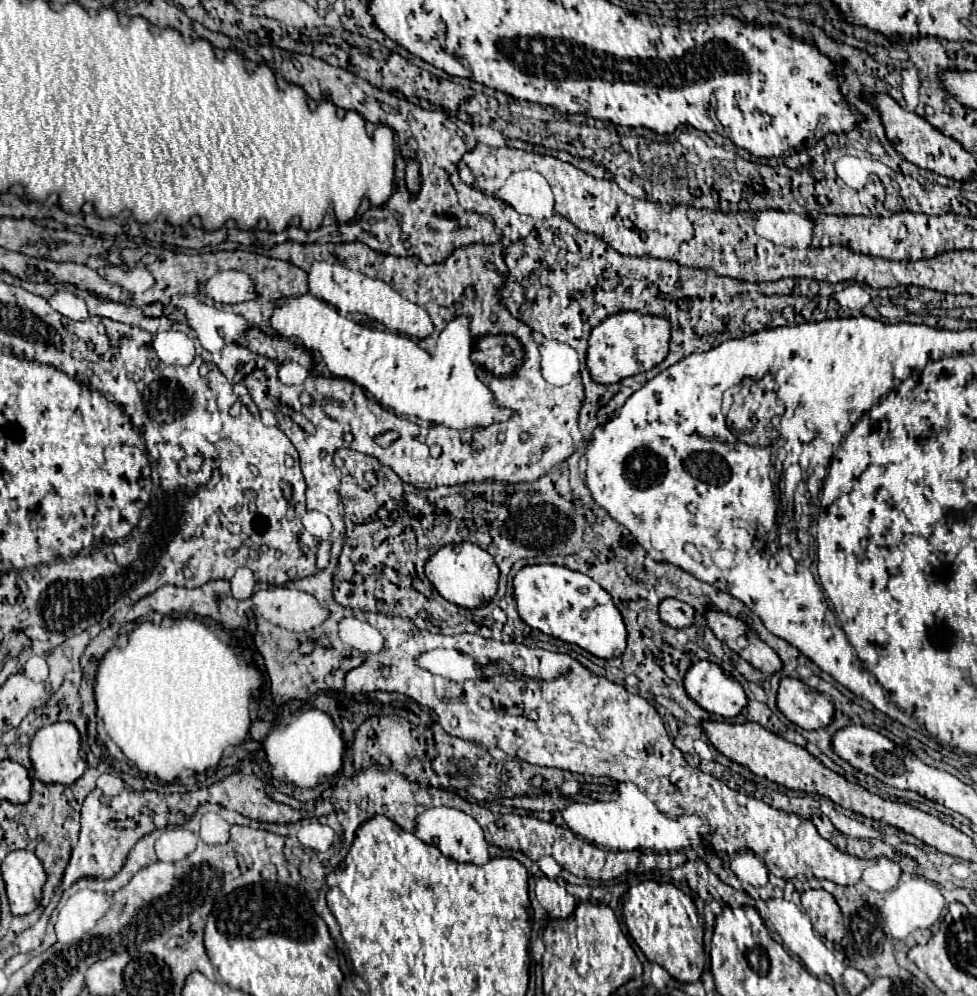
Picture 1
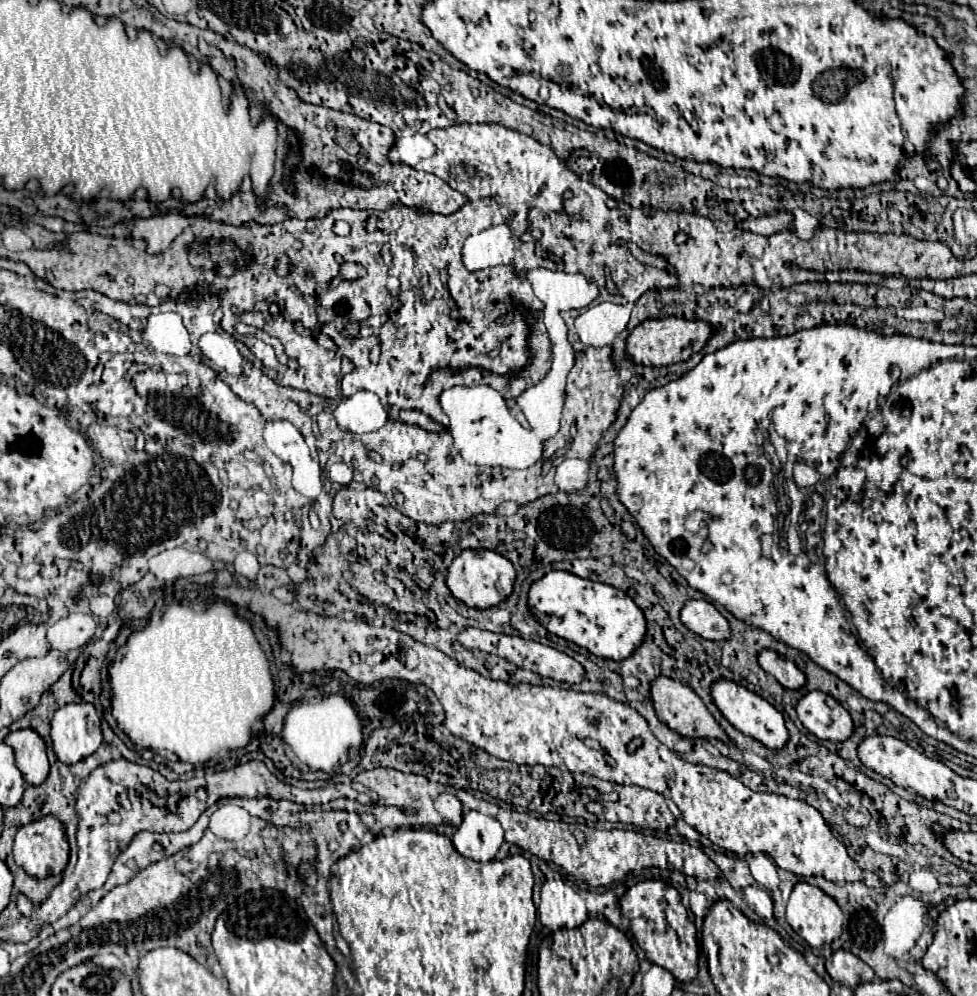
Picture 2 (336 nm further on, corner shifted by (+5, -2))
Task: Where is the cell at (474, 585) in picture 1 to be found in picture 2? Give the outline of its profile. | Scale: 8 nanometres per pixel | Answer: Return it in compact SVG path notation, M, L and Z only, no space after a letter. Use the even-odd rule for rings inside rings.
M463 550L449 566L447 586L457 600L465 602L471 608L483 610L507 600L507 596L511 596L513 592L515 578L517 578L515 566L505 556L493 550Z

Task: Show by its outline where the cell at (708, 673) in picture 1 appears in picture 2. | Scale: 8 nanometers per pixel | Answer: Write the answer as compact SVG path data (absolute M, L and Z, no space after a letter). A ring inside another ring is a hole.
M717 680L713 684L713 700L719 708L719 712L743 734L759 740L763 746L767 746L769 750L781 750L785 748L787 740L789 740L789 730L785 726L785 718L783 714L771 706L767 700L763 700L759 694L731 682L731 680Z

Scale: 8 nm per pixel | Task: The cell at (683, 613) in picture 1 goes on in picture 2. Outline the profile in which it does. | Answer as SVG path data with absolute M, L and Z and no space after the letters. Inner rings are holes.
M689 600L681 610L683 624L701 638L707 640L727 640L731 638L731 628L725 616L707 600Z

